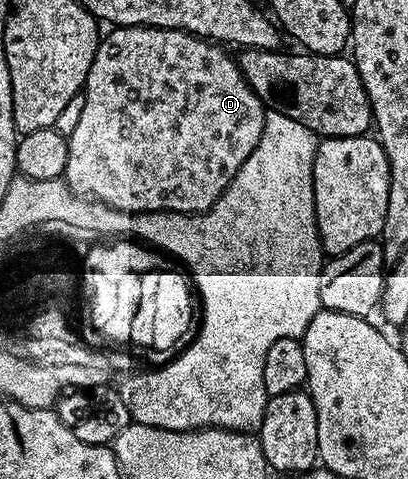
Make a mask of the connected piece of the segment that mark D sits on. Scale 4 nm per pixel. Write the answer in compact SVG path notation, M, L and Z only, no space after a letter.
M115 27L102 36L99 48L93 57L93 65L89 65L89 77L82 94L85 97L85 109L81 109L81 118L77 121L77 129L67 136L69 145L69 161L65 181L75 195L81 195L96 203L104 203L118 211L138 213L141 211L181 211L184 213L202 213L208 211L223 195L223 191L245 165L245 157L253 153L257 141L261 141L265 108L263 102L253 93L253 89L245 81L238 62L226 55L220 44L210 39L200 39L198 35L190 35L187 31L166 31L163 27Z

